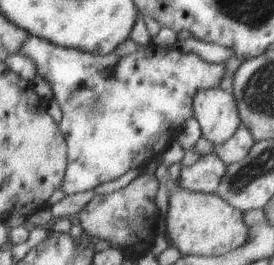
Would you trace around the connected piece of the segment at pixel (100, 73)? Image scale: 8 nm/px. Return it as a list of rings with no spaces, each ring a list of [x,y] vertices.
[[[30,37],[25,40],[25,44],[19,48],[17,54],[25,54],[25,56],[29,56],[29,58],[35,62],[37,74],[50,85],[53,98],[62,110],[62,119],[58,125],[61,134],[63,134],[63,138],[65,138],[65,144],[67,145],[67,166],[61,190],[63,190],[66,195],[91,191],[96,186],[99,186],[99,184],[111,182],[111,180],[119,178],[119,176],[129,170],[143,167],[146,162],[154,160],[157,153],[163,153],[172,141],[178,138],[178,133],[183,124],[193,117],[193,96],[195,96],[199,90],[207,90],[220,86],[225,76],[226,68],[226,64],[224,63],[217,64],[205,61],[197,54],[187,51],[183,52],[178,45],[164,47],[151,44],[148,47],[142,46],[138,51],[128,55],[126,58],[116,58],[113,54],[111,54],[111,56],[95,56],[95,54],[87,54],[87,52],[83,52],[83,50],[61,48],[61,46],[55,46],[55,44],[51,44],[51,42],[47,42],[47,40],[43,40],[42,38]]]

